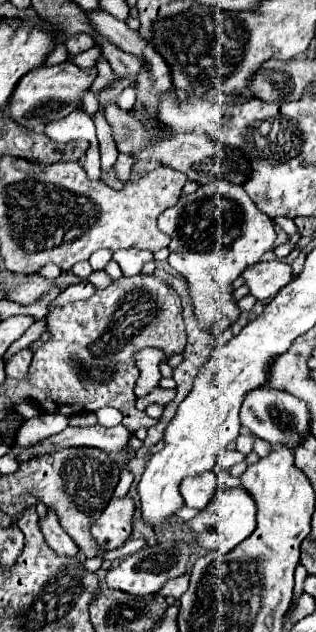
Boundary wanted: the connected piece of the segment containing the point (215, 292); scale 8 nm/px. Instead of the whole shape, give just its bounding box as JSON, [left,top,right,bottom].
[158,180,276,330]

